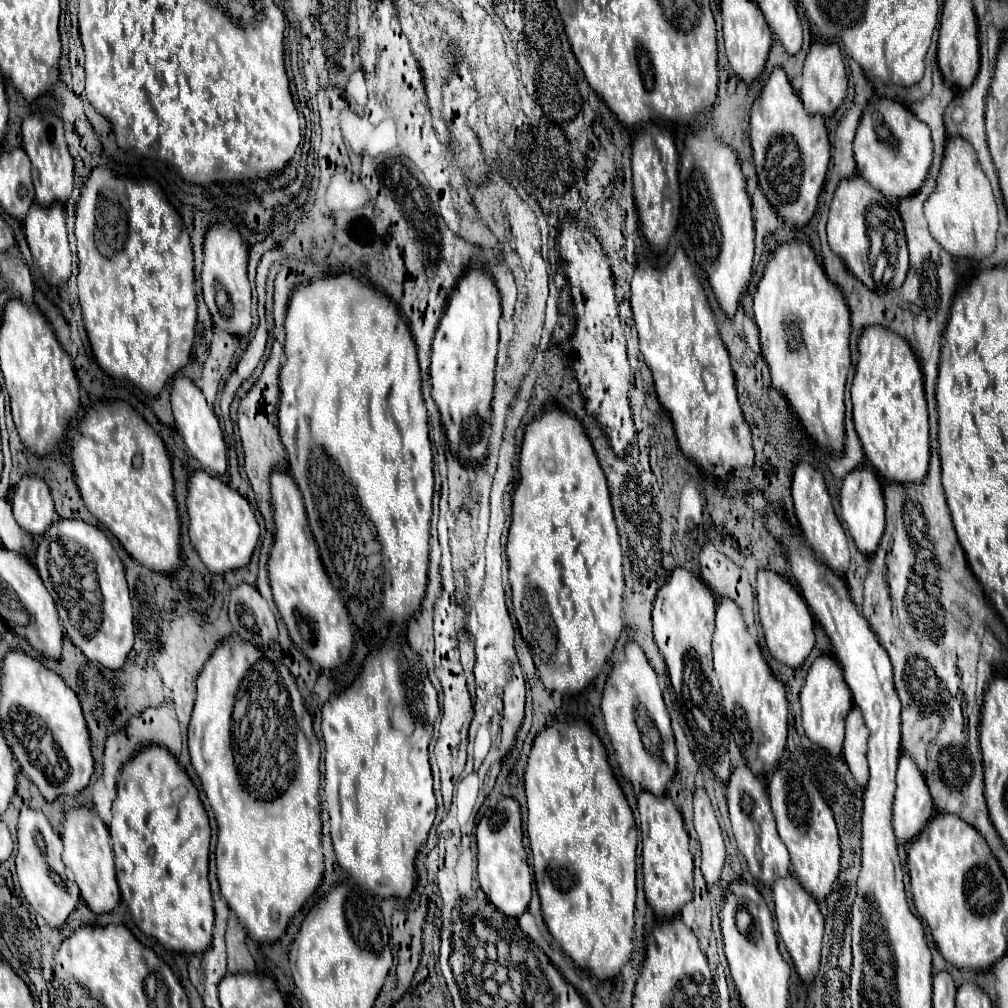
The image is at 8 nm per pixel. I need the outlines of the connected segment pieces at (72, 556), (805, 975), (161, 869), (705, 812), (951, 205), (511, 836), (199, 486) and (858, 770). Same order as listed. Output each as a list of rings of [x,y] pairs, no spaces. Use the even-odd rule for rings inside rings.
[[[58,519],[42,535],[36,549],[36,569],[50,591],[66,637],[90,659],[116,671],[122,669],[134,645],[134,613],[124,565],[108,537],[78,519]]]
[[[788,873],[784,879],[776,879],[772,885],[774,903],[776,903],[776,921],[778,921],[778,933],[794,961],[794,967],[802,981],[810,983],[818,971],[820,963],[820,951],[822,951],[822,935],[824,935],[824,915],[820,913],[820,907],[800,883],[796,883],[796,877]]]
[[[144,747],[132,763],[124,765],[116,785],[116,799],[112,805],[110,837],[116,859],[116,875],[122,899],[128,903],[134,923],[144,935],[158,939],[170,951],[202,953],[212,943],[214,907],[208,881],[208,855],[210,855],[210,825],[208,813],[202,807],[198,789],[164,747]]]
[[[696,785],[696,791],[694,791],[694,827],[702,847],[702,873],[708,887],[712,887],[720,881],[726,849],[724,849],[722,831],[716,819],[716,811],[702,785]]]
[[[958,135],[948,137],[936,187],[924,203],[932,237],[954,257],[988,257],[996,247],[998,209],[988,177],[984,175],[974,147]]]
[[[512,797],[498,801],[494,809],[486,809],[478,821],[476,839],[478,839],[478,883],[490,903],[496,905],[508,917],[520,917],[530,903],[532,895],[532,875],[528,867],[528,857],[524,855],[522,843],[522,817],[520,805]]]
[[[194,471],[188,479],[186,509],[190,517],[190,545],[200,555],[202,563],[210,573],[234,571],[250,563],[250,557],[260,537],[260,527],[250,503],[242,495],[238,495],[220,479],[210,477],[206,471]]]
[[[854,707],[846,717],[846,739],[842,757],[848,763],[854,779],[862,787],[868,783],[866,751],[868,751],[868,729],[864,727],[864,717],[860,715],[860,709]]]

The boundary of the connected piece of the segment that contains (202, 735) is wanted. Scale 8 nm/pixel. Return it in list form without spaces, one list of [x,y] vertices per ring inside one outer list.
[[[238,635],[220,641],[198,675],[198,697],[188,729],[188,747],[196,775],[218,821],[216,867],[220,893],[248,929],[254,941],[276,941],[290,917],[306,903],[322,879],[320,845],[320,745],[304,707],[294,675],[266,683],[258,663],[262,649],[244,643]]]

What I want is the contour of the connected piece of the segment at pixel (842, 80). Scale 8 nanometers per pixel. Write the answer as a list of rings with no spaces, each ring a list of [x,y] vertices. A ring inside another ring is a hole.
[[[814,41],[806,53],[804,71],[802,71],[800,99],[804,103],[804,109],[812,115],[818,113],[818,115],[830,117],[838,109],[838,105],[846,99],[846,91],[848,91],[848,79],[846,79],[846,67],[844,67],[840,45]]]

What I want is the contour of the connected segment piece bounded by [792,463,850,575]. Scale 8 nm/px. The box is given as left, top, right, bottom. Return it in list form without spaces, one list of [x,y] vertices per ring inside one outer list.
[[[798,463],[794,467],[794,475],[792,475],[792,499],[794,499],[794,511],[796,511],[798,525],[806,537],[806,541],[816,551],[816,557],[820,557],[820,561],[824,561],[834,573],[844,575],[844,571],[848,569],[848,563],[850,563],[848,537],[844,533],[840,519],[834,513],[832,497],[828,493],[828,485],[826,485],[822,471],[818,471],[810,463]]]

